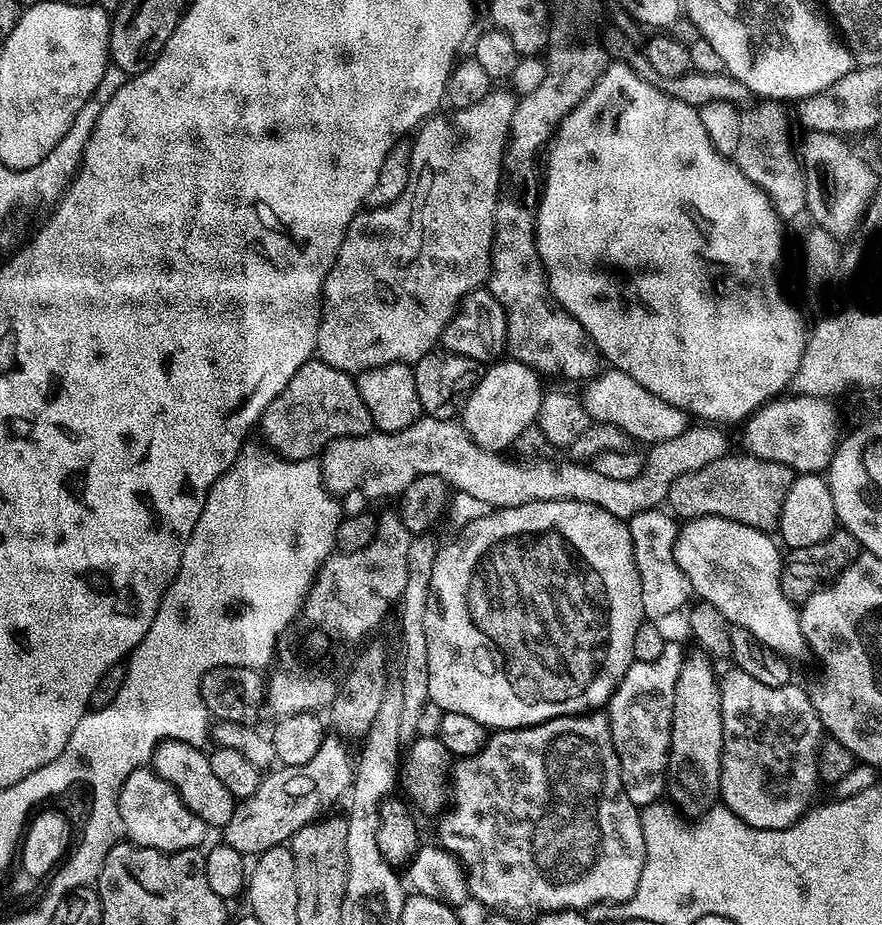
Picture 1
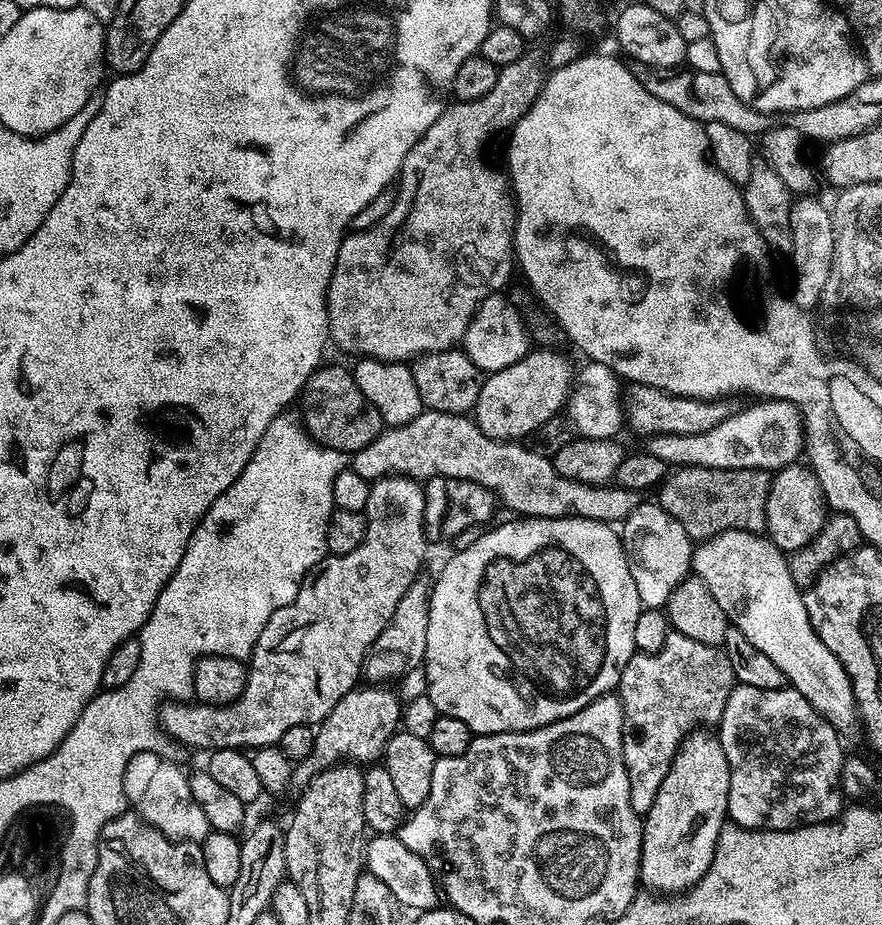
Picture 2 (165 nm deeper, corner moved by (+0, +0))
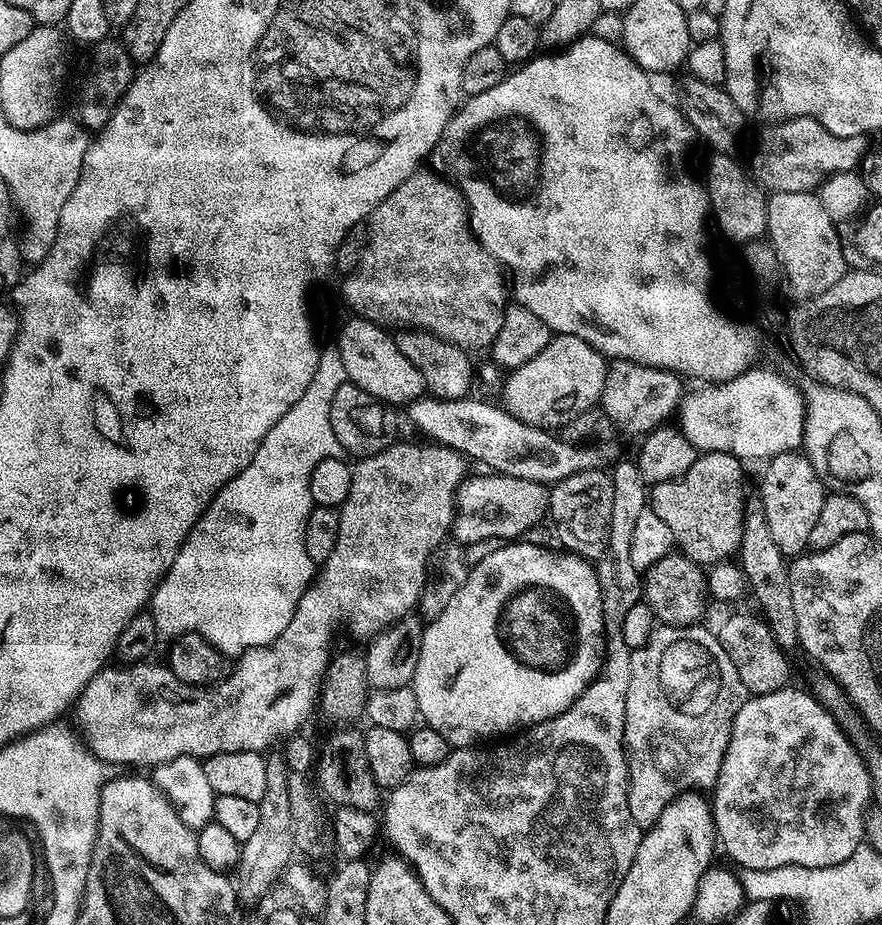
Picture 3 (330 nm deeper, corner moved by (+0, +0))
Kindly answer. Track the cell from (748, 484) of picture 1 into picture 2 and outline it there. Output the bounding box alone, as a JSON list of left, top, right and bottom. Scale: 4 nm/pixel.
[658,467,772,542]

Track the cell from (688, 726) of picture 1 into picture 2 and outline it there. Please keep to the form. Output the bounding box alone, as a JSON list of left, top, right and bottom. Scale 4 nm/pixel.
[640,730,730,894]

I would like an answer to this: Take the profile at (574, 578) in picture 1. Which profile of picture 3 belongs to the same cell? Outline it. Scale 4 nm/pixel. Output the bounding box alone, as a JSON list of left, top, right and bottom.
[411,542,605,749]

